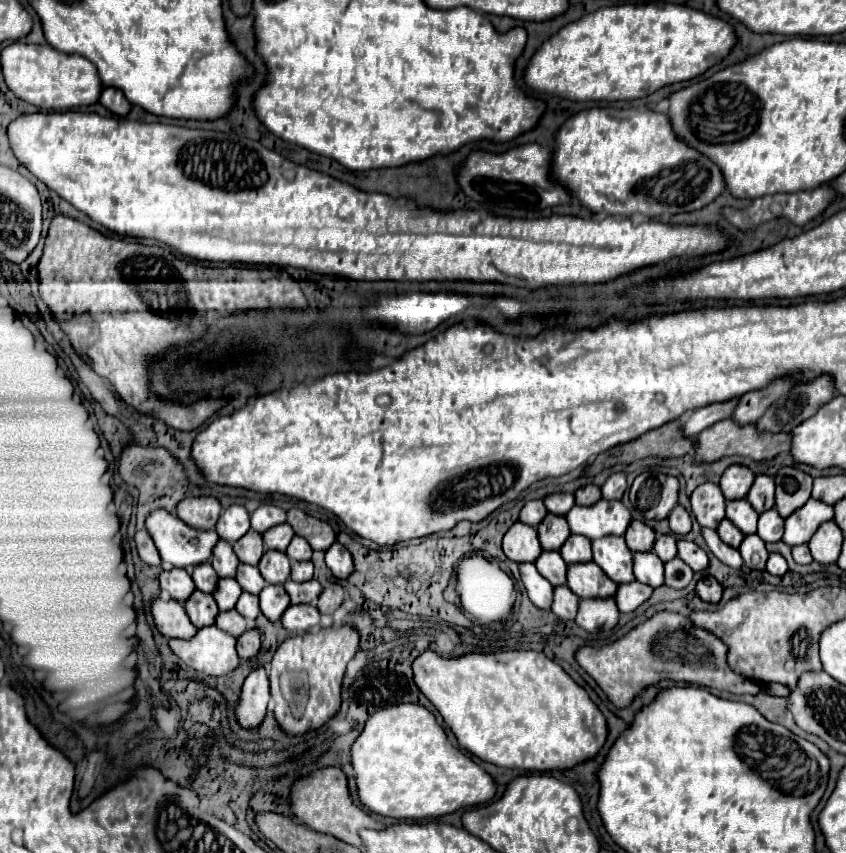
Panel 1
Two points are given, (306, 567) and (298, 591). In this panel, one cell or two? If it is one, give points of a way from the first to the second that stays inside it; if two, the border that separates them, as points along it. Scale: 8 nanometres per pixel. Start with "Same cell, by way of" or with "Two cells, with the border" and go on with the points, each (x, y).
Two cells, with the border (290, 579), (295, 580), (296, 582), (307, 582), (308, 580), (313, 579)

